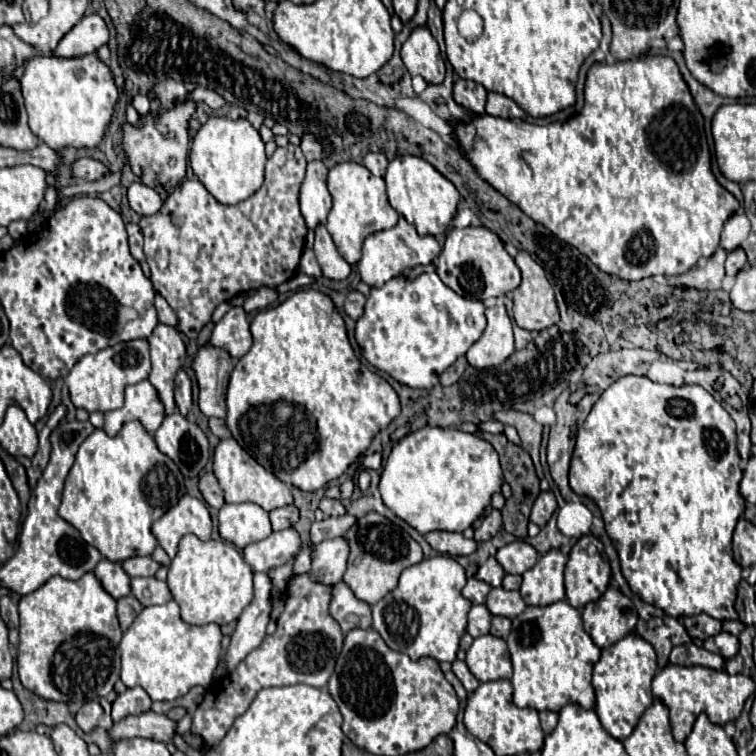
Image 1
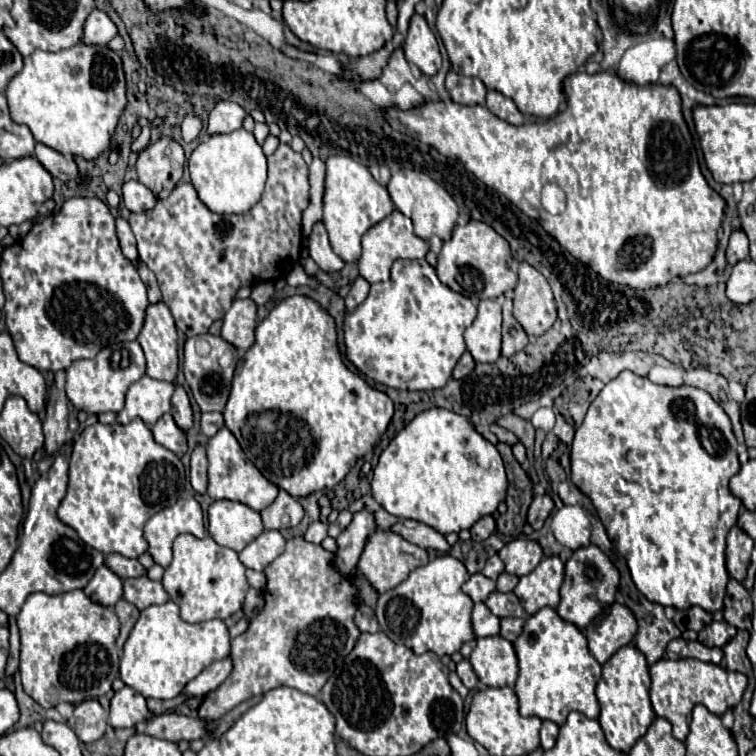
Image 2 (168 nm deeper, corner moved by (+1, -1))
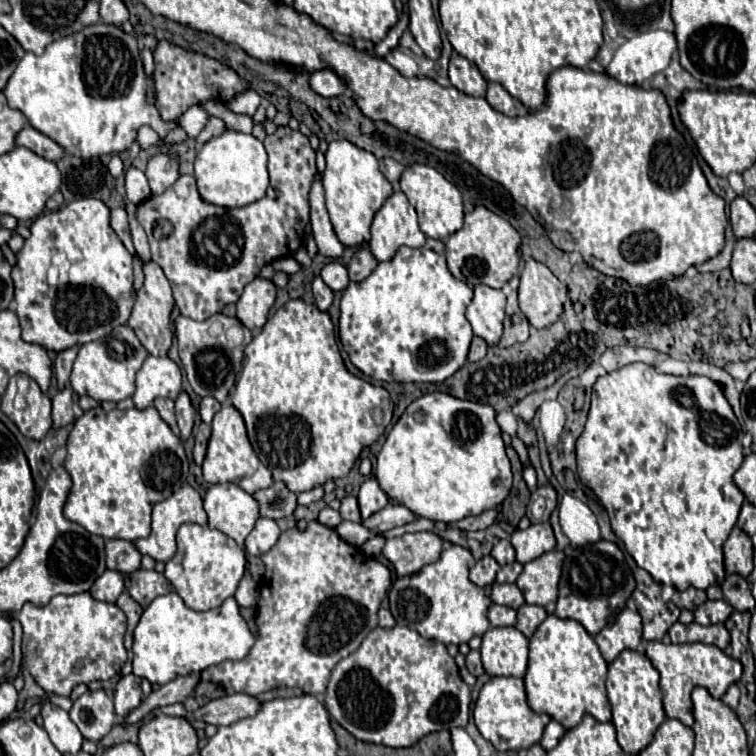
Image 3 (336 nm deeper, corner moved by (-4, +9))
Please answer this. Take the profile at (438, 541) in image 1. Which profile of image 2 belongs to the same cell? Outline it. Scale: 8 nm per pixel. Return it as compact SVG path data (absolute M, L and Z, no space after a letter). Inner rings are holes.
M399 520L393 530L397 534L401 534L405 540L421 546L421 548L433 548L439 552L449 552L451 544L445 540L443 534L439 534L437 530L433 530L427 524L415 522L415 520Z

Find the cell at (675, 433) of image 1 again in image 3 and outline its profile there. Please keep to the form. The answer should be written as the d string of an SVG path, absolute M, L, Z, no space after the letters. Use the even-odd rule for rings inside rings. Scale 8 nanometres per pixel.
M642 362L628 364L624 368L618 368L602 378L598 378L592 388L592 406L588 412L586 428L576 442L576 454L578 454L578 476L580 476L582 484L588 486L598 496L598 500L602 502L602 506L608 512L612 532L624 542L626 550L630 552L630 556L636 560L636 564L640 568L650 572L658 584L668 584L668 586L674 586L676 590L686 590L688 586L706 590L712 584L722 584L722 580L724 580L722 544L726 542L730 530L734 528L740 506L744 502L744 494L732 482L732 474L740 468L744 454L742 454L742 428L716 382L712 382L706 376L660 374L660 372L656 372L654 366L648 366Z

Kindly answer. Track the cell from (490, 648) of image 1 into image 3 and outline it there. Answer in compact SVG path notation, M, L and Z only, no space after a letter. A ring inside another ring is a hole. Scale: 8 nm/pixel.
M490 628L482 636L482 664L490 676L524 678L528 638L518 628Z

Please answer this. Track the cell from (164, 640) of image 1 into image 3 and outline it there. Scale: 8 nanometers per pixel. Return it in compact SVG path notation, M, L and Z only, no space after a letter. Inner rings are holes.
M176 592L158 596L142 614L134 630L134 674L152 684L166 684L176 676L202 672L224 660L242 660L254 646L254 636L240 614L236 598L224 600L222 606L196 612L186 608Z

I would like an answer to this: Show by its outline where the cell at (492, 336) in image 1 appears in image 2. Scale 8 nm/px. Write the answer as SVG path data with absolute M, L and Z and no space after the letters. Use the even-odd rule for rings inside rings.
M481 300L475 322L465 330L465 344L475 362L489 364L501 356L501 306L495 300Z

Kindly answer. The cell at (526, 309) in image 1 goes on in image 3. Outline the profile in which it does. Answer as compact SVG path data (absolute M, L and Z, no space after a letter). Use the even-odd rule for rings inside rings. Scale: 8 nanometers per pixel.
M528 260L520 274L518 304L530 326L548 328L563 313L568 290L542 262Z

